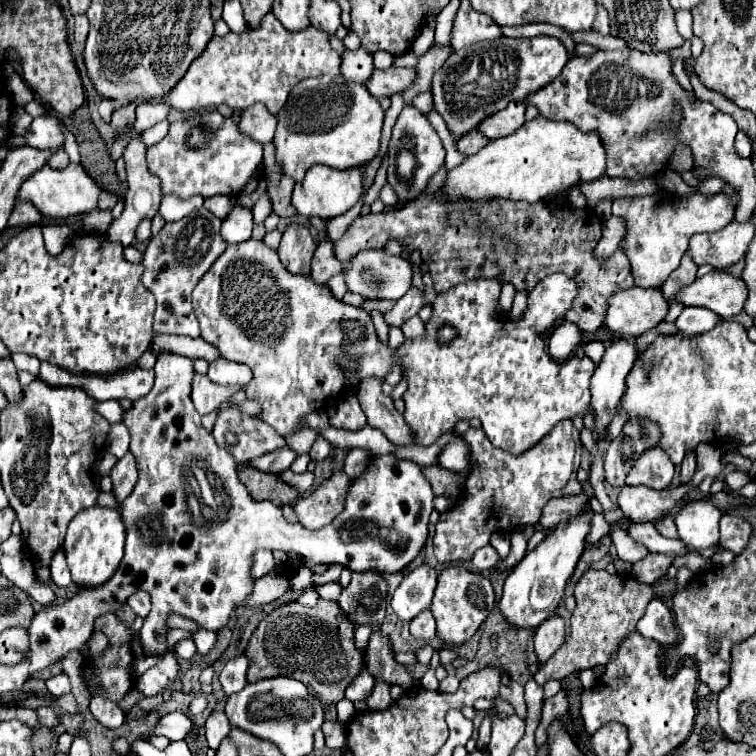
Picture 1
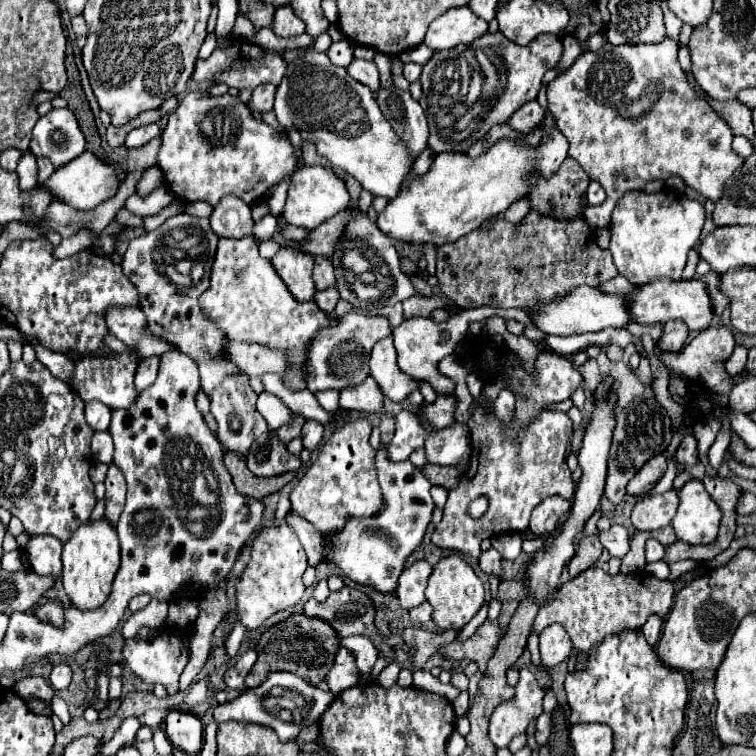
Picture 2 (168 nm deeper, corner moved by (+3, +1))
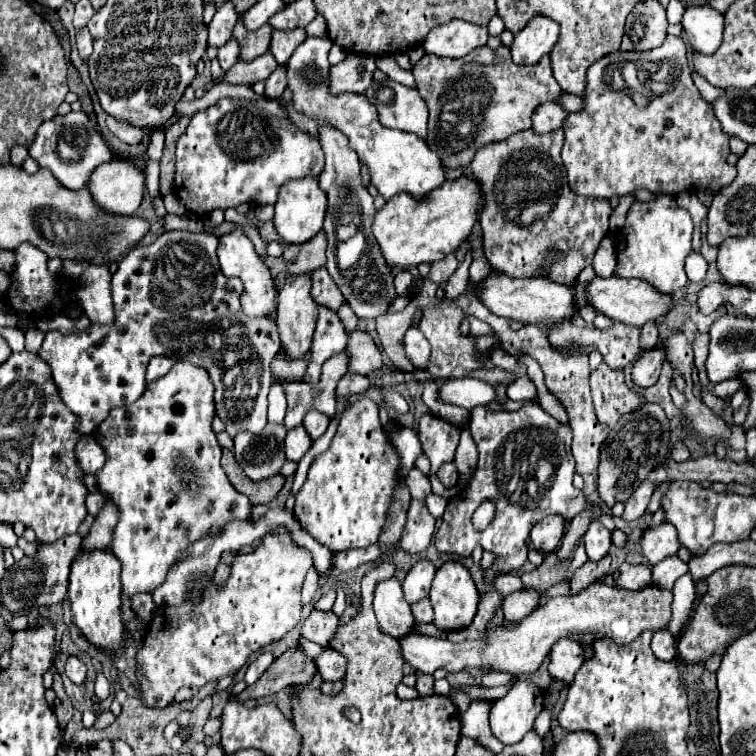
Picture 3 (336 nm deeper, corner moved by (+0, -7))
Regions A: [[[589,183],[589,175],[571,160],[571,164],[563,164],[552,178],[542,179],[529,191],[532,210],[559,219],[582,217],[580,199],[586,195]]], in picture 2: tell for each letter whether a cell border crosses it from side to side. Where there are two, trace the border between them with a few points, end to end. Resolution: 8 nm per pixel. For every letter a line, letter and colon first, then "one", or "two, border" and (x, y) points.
A: one

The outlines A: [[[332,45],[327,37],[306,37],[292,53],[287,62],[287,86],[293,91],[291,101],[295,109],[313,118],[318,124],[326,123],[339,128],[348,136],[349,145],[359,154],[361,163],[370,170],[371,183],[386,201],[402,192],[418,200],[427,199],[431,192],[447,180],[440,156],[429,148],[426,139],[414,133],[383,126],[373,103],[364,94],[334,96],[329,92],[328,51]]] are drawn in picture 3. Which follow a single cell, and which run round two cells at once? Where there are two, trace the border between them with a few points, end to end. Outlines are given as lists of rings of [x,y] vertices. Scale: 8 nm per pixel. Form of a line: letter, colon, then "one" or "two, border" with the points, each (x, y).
A: one

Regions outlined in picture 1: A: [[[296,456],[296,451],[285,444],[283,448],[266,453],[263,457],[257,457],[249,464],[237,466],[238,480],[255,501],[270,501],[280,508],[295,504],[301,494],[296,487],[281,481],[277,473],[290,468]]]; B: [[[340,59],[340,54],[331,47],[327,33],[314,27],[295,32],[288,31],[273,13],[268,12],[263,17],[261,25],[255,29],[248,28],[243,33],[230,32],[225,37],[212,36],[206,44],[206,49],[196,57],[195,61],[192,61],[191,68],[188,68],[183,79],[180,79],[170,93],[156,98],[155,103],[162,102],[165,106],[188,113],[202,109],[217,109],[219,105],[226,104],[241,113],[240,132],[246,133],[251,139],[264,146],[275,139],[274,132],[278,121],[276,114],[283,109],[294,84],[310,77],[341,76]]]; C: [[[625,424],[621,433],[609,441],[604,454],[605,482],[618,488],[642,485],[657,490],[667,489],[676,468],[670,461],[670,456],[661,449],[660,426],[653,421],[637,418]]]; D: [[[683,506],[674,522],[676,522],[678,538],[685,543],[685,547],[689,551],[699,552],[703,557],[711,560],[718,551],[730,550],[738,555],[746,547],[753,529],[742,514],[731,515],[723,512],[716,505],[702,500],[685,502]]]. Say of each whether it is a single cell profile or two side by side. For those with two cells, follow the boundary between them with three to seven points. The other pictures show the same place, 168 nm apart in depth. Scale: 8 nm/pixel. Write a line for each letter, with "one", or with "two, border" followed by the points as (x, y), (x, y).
A: two, border (248, 464), (261, 471), (276, 475)
B: two, border (240, 112), (254, 103), (262, 103), (275, 116)
C: two, border (660, 446), (645, 450), (635, 460), (627, 472), (624, 480), (625, 484)
D: two, border (723, 512), (718, 522), (718, 539), (710, 547), (706, 547), (699, 552)

